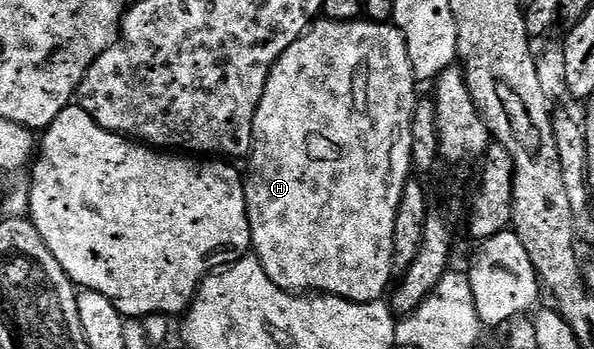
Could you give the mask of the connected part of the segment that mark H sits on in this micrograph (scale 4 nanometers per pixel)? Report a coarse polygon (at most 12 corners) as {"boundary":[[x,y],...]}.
{"boundary":[[394,24],[272,65],[244,178],[280,290],[379,302],[418,101]]}

